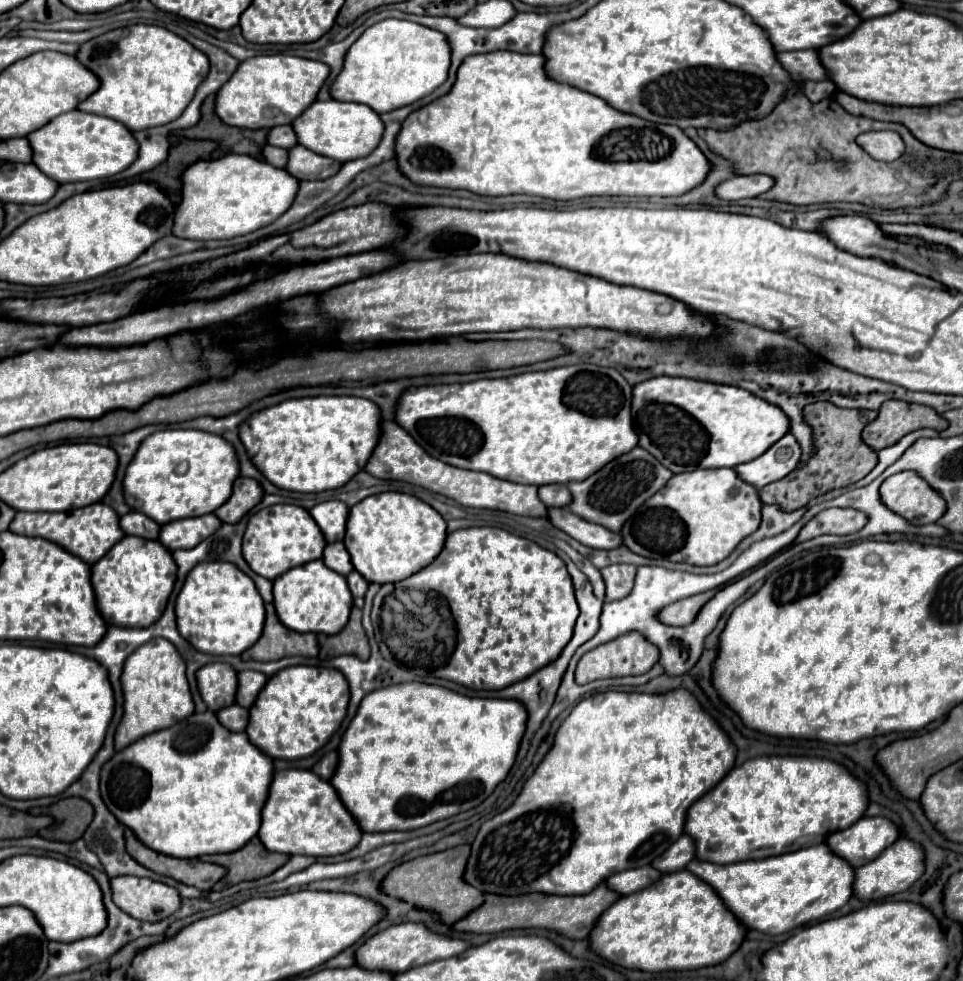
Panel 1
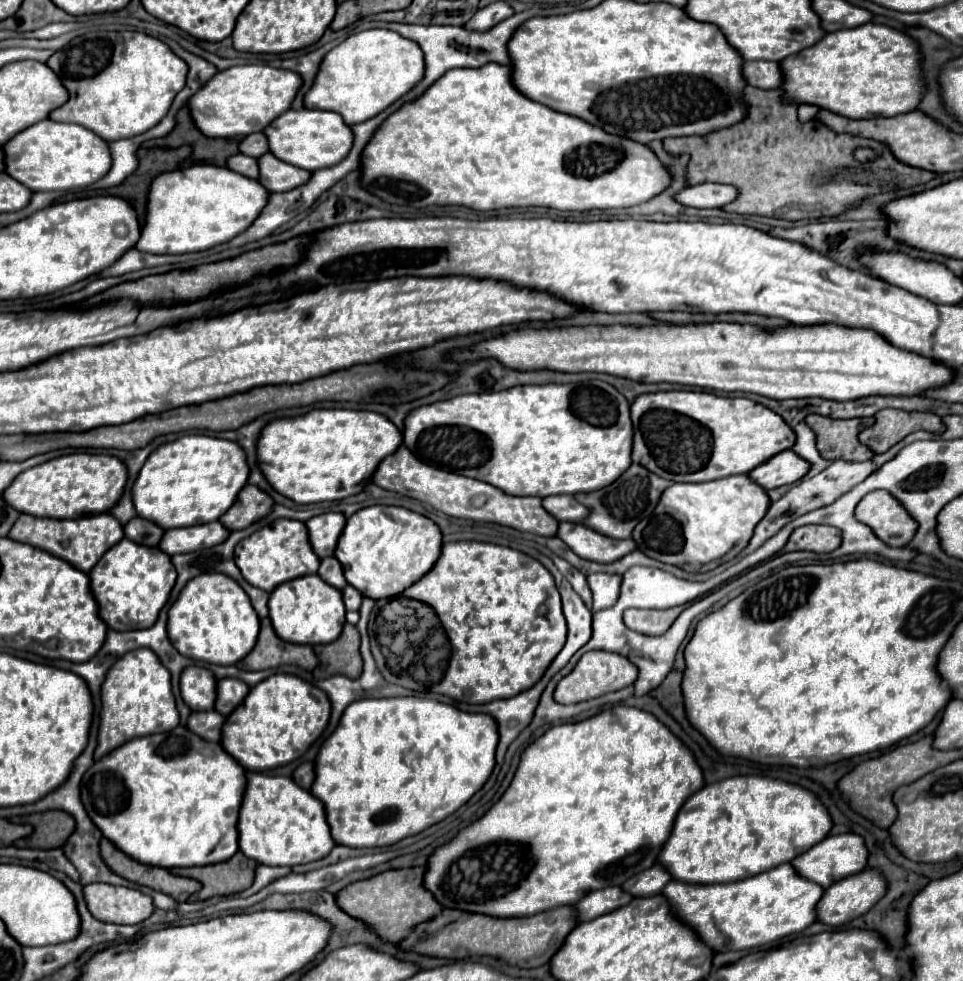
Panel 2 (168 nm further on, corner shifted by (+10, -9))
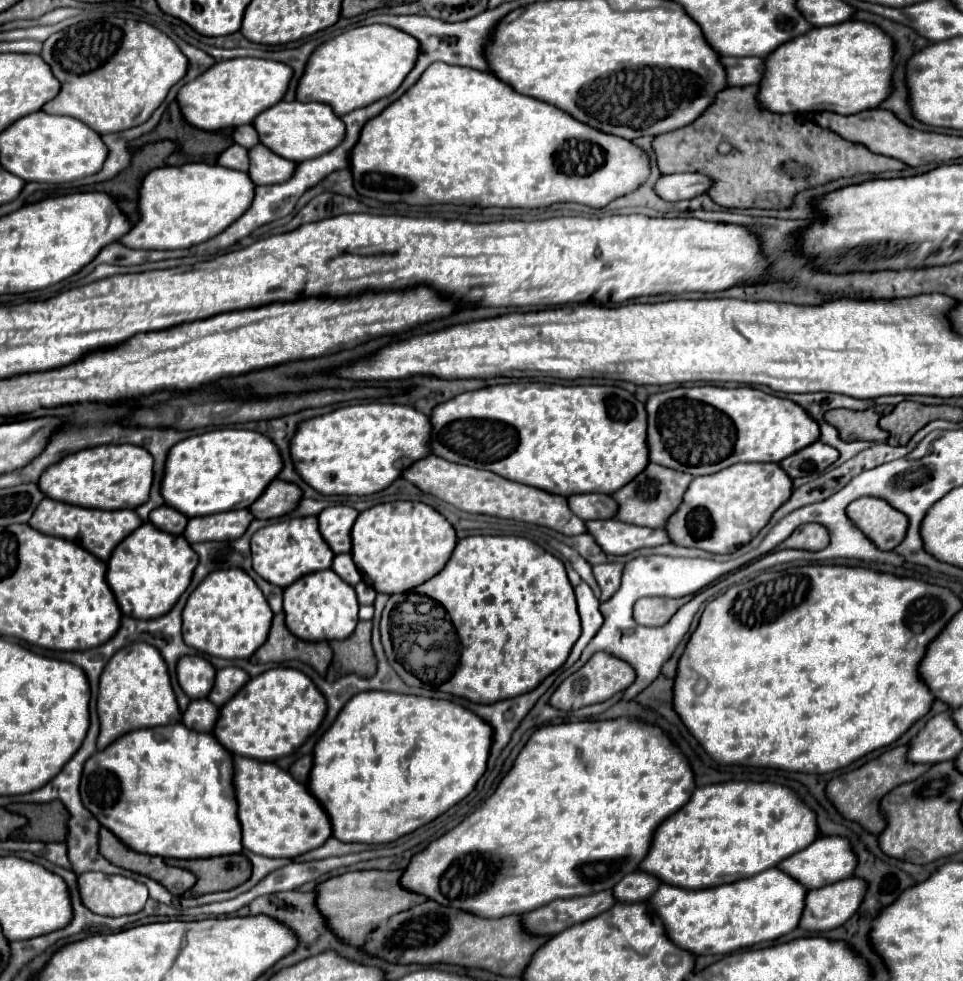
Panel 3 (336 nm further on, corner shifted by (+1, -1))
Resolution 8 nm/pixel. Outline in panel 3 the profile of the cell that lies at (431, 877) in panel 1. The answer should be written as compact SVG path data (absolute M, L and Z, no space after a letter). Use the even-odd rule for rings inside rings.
M367 870L367 872L341 874L341 876L335 876L335 878L329 878L317 884L315 906L325 918L331 932L341 942L351 944L351 946L361 946L365 936L371 930L375 930L383 920L427 900L425 896L403 890L399 886L399 878L401 878L401 870L393 870L393 872L391 870Z

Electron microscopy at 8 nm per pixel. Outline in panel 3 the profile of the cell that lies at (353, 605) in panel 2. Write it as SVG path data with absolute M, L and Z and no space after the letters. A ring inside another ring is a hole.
M359 582L359 584L355 586L355 592L357 592L357 598L359 598L359 604L361 604L361 606L365 606L365 604L373 604L373 602L375 602L377 592L375 592L369 584Z

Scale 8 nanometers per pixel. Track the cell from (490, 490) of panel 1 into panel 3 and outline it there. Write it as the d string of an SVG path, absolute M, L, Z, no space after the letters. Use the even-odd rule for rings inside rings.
M431 455L429 458L415 462L411 468L407 468L403 472L403 478L413 482L419 490L433 494L465 512L489 514L489 516L497 516L497 518L513 518L513 520L521 520L521 522L537 524L537 526L547 526L565 536L577 536L577 534L587 532L585 522L569 510L569 504L563 496L549 494L545 490L539 490L539 488L533 488L527 484L511 482L495 472L477 470L471 466L447 462L439 456Z

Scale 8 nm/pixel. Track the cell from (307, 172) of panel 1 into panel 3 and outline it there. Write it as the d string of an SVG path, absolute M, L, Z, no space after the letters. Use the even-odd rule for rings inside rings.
M257 144L249 150L249 176L255 180L255 186L285 182L295 170L295 162L279 158L263 144Z

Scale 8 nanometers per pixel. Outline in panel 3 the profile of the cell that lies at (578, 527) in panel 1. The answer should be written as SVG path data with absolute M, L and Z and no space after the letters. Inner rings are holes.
M615 518L591 520L587 522L587 528L589 528L589 534L603 548L603 552L615 554L615 556L623 556L645 546L661 546L671 542L671 538L667 536L667 530L663 528L653 530L653 528L623 524Z

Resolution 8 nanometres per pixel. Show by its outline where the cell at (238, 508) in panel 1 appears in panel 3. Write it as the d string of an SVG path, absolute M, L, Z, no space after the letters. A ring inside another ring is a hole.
M273 480L267 490L251 504L251 512L255 518L279 518L289 512L293 512L299 506L303 492L297 484L293 482L283 482L283 480Z

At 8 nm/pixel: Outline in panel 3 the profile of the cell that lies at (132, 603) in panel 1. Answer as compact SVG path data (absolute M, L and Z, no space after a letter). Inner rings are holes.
M145 522L113 550L107 562L107 582L125 616L141 620L157 618L169 612L187 590L197 562L195 550L183 536L167 534L151 522Z

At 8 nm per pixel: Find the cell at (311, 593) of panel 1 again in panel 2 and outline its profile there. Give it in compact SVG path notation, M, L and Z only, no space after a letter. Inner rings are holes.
M318 574L300 576L294 580L288 580L286 584L280 584L270 592L268 600L270 620L274 626L274 632L292 644L328 644L334 642L342 626L346 622L344 618L344 602L342 592L330 584L326 584Z

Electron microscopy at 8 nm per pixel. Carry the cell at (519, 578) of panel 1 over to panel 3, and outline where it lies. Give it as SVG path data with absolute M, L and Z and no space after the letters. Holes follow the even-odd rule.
M469 536L459 540L447 566L421 586L393 594L381 618L381 642L387 660L407 686L435 688L479 704L507 700L537 688L565 664L579 636L581 622L575 594L563 562L521 536Z

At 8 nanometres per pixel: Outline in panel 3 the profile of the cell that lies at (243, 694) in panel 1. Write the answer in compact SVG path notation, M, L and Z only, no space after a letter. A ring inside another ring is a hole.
M235 666L221 668L221 670L217 670L215 684L213 684L213 688L211 688L211 692L209 692L207 698L215 706L221 708L225 702L229 702L247 684L247 680L249 680L249 676L241 668L235 668Z

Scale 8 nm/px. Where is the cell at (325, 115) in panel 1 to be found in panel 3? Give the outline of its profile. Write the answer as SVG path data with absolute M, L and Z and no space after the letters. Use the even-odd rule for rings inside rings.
M279 102L267 110L263 110L255 120L253 128L259 134L259 142L267 146L271 152L285 160L303 162L309 158L317 158L329 150L333 150L345 136L345 124L339 116L327 106L319 102Z

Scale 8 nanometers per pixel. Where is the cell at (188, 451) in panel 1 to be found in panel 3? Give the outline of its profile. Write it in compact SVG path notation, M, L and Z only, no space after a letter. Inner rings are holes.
M219 428L189 436L175 444L167 456L161 494L165 504L185 516L207 516L215 512L249 508L283 470L283 458L271 438L255 430Z

